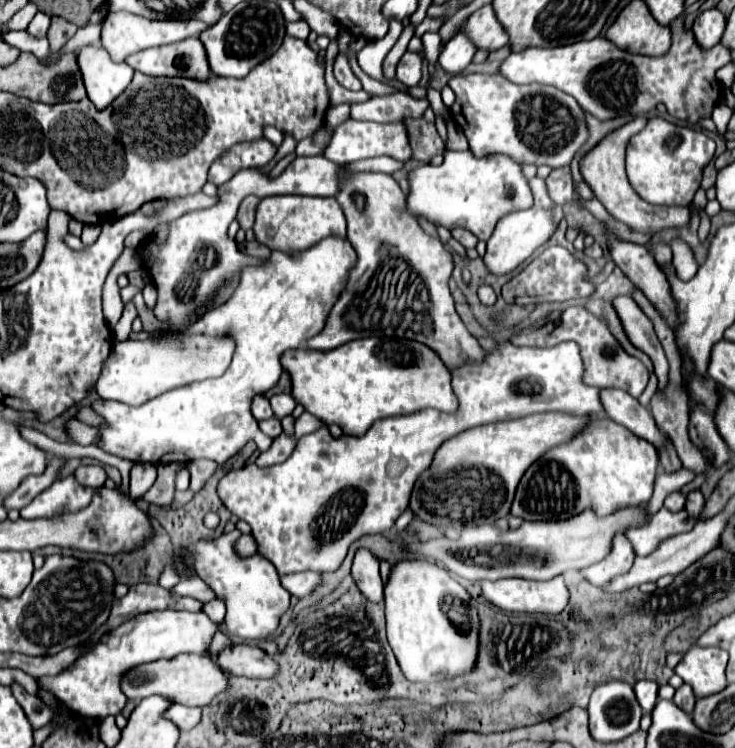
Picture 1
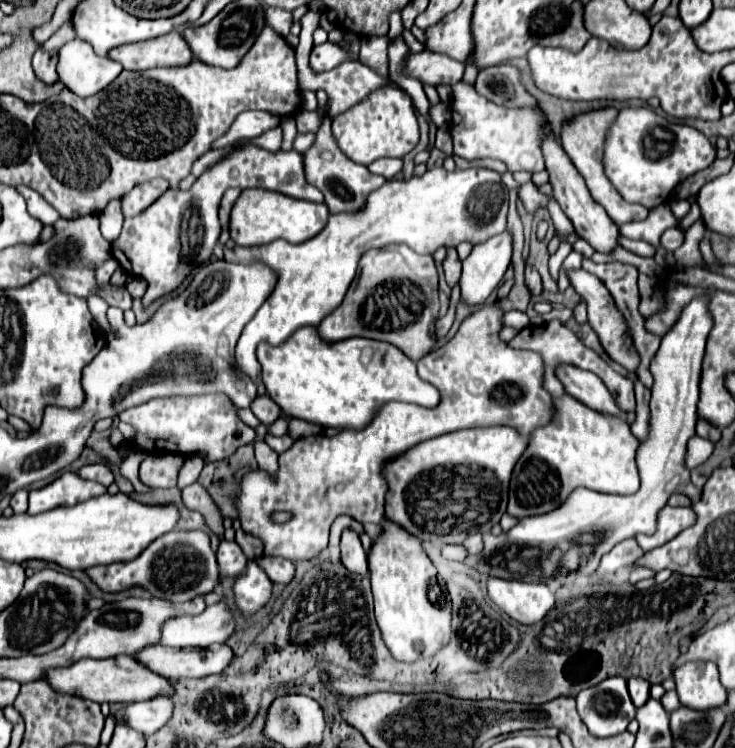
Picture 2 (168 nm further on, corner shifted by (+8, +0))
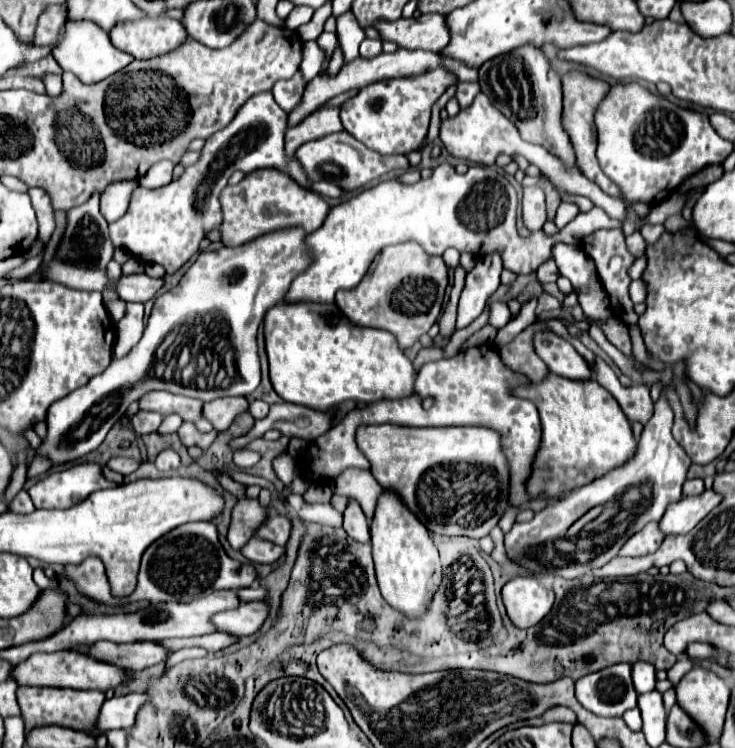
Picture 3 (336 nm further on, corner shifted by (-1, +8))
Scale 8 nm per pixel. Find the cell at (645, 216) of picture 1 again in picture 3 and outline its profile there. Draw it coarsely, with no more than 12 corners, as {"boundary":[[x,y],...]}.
{"boundary":[[570,72],[562,78],[564,128],[576,164],[608,196],[638,216],[650,206],[628,202],[596,160],[594,114],[610,86]]}

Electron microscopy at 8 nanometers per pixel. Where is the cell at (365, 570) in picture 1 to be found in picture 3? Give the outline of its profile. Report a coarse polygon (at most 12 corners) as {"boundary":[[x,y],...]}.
{"boundary":[[356,500],[344,512],[344,530],[360,544],[370,542],[366,516]]}

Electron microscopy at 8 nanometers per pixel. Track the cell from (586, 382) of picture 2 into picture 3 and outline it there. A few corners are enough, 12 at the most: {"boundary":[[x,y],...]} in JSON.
{"boundary":[[540,334],[536,352],[550,372],[590,380],[590,364],[558,334]]}

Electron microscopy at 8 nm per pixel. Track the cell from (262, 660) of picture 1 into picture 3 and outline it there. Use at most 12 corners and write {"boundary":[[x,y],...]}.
{"boundary":[[100,642],[86,654],[100,654],[118,666],[144,670],[166,662],[170,652],[156,642],[112,646]]}

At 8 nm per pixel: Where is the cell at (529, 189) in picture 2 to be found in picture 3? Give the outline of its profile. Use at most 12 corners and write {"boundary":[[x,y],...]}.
{"boundary":[[524,188],[522,214],[528,230],[546,222],[544,190]]}

